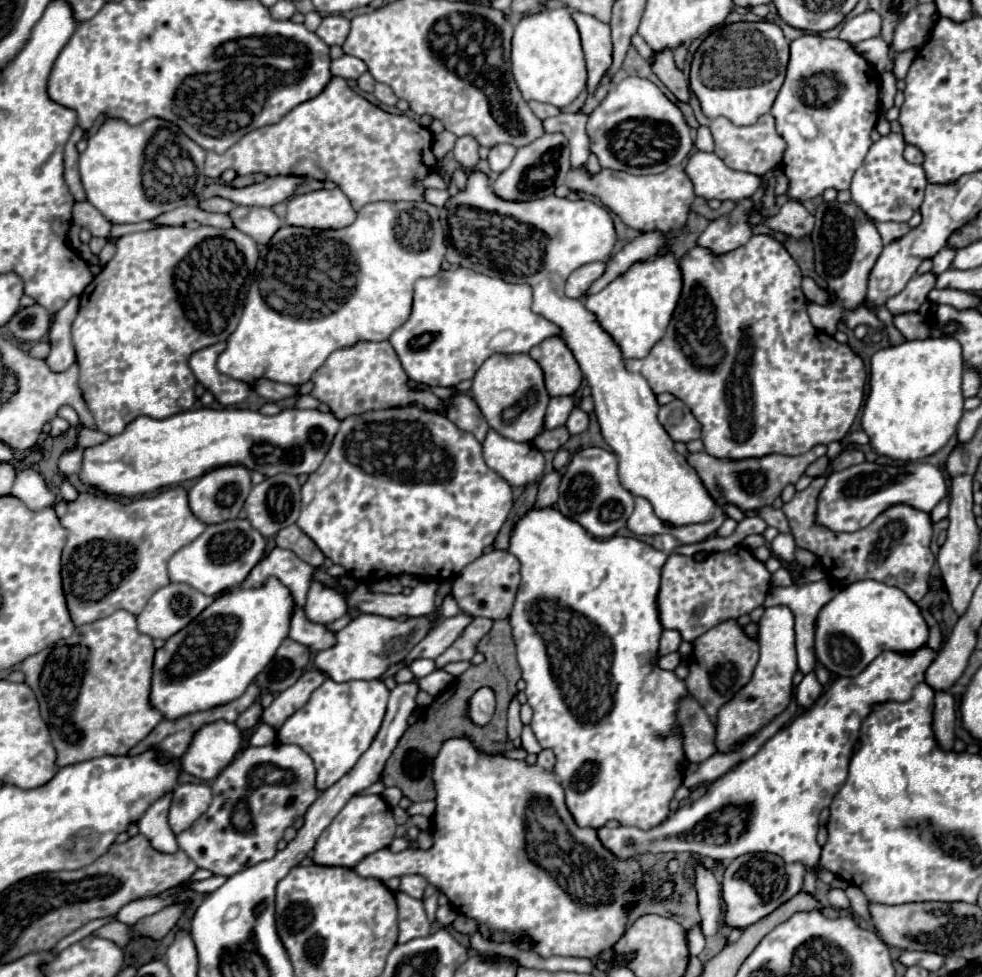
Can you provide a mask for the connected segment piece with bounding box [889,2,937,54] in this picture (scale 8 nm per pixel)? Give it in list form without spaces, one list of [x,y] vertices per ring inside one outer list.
[[[917,4],[915,10],[911,10],[905,20],[901,20],[901,24],[897,24],[897,32],[893,32],[893,44],[889,44],[889,48],[895,54],[901,54],[905,50],[917,48],[919,44],[923,44],[925,32],[931,26],[931,16],[937,12],[935,4]]]

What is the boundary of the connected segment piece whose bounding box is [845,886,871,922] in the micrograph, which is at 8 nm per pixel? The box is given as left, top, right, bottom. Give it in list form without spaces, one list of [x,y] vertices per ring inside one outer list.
[[[849,886],[845,892],[847,892],[847,898],[849,898],[849,902],[851,902],[851,908],[853,908],[863,920],[871,922],[871,916],[869,916],[869,902],[867,902],[865,894],[863,894],[857,886]]]

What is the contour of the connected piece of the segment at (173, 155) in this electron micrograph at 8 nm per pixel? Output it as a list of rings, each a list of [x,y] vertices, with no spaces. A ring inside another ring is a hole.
[[[151,118],[139,126],[129,126],[123,120],[105,120],[95,130],[95,134],[89,136],[87,150],[79,158],[79,172],[87,200],[111,224],[137,224],[143,220],[155,220],[157,216],[171,212],[173,208],[195,204],[197,194],[205,186],[203,162],[205,162],[205,150],[191,138],[187,138],[171,122]]]

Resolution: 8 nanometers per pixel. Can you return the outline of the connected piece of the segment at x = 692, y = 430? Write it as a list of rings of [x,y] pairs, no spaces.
[[[673,400],[661,406],[659,414],[663,428],[675,442],[689,442],[701,438],[701,424],[697,424],[697,418],[689,412],[685,402]]]

